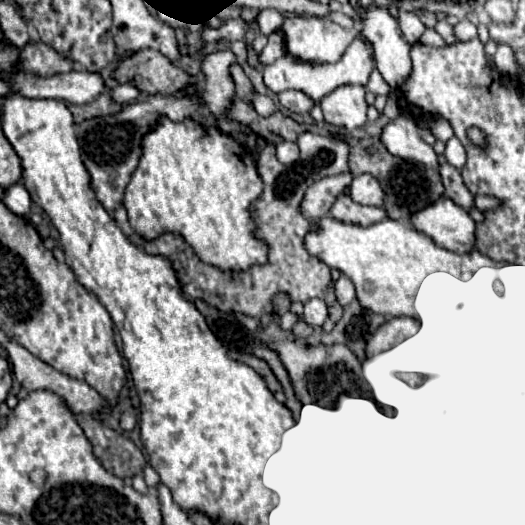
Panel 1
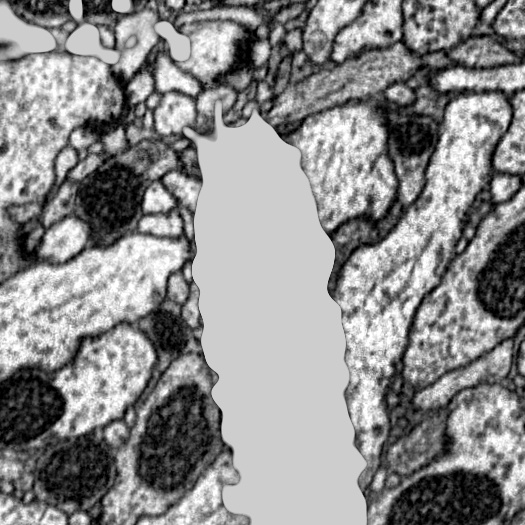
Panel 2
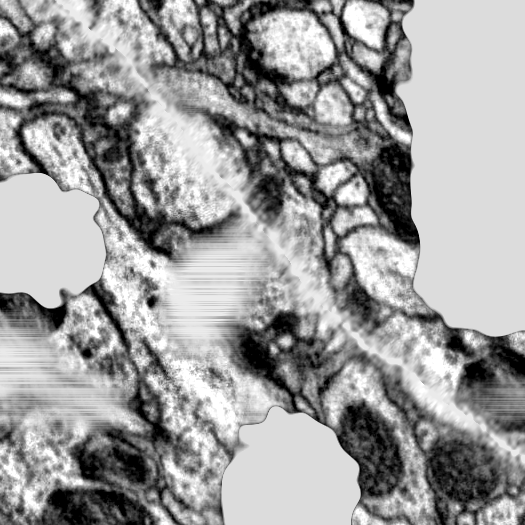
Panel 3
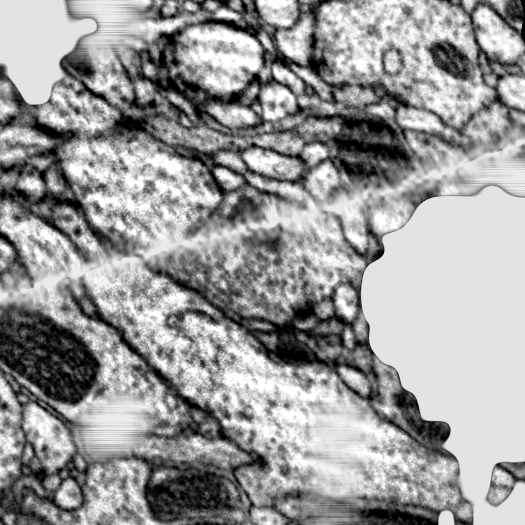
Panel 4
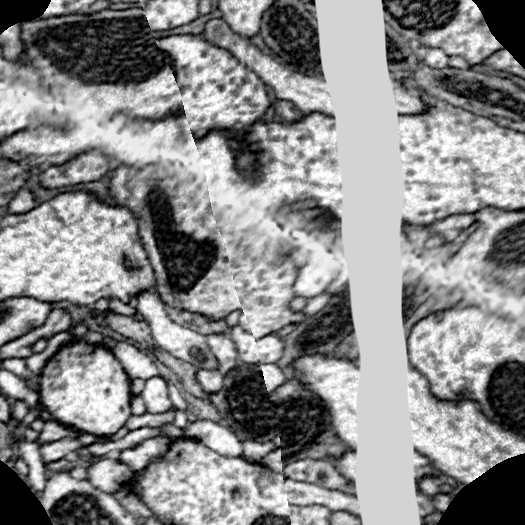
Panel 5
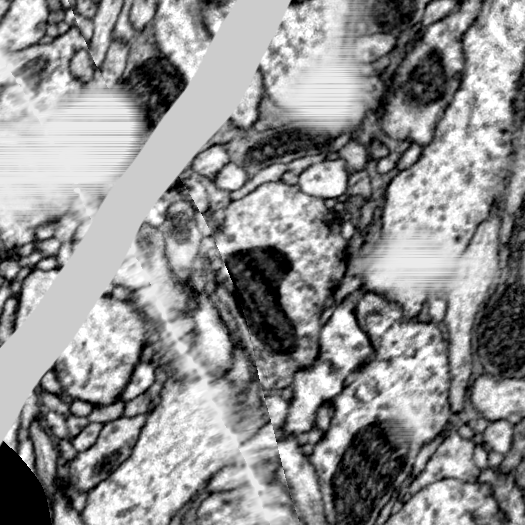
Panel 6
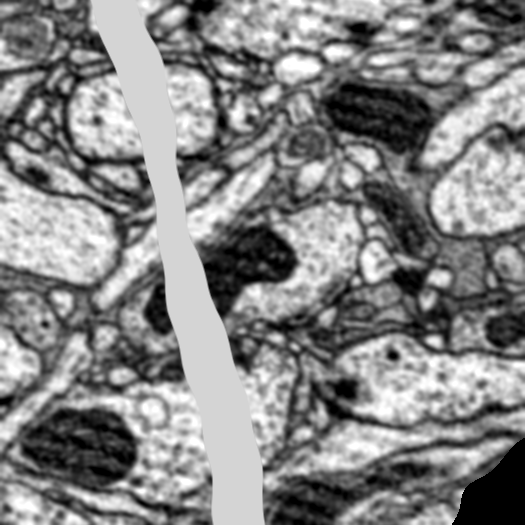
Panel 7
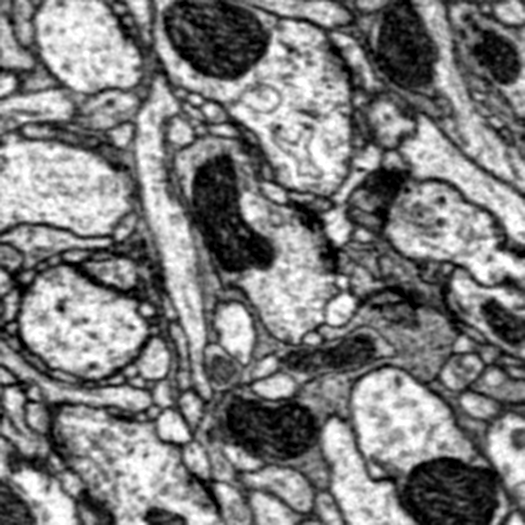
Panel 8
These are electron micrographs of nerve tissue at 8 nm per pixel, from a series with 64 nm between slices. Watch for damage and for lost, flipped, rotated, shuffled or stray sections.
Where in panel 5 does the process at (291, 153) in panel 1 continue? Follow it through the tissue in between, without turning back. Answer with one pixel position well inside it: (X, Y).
(190, 345)

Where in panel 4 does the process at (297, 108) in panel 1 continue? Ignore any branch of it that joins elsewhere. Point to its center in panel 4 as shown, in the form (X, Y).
(251, 93)

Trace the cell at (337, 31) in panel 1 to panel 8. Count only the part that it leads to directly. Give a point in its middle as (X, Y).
(70, 320)

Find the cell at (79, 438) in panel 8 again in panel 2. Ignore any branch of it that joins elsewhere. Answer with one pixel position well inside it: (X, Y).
(31, 105)

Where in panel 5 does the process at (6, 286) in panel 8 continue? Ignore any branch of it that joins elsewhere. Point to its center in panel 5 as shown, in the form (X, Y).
(12, 386)

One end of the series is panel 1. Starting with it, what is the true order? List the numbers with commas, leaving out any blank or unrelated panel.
1, 2, 3, 4, 5, 6, 7, 8

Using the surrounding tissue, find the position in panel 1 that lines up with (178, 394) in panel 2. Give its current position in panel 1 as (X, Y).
(352, 390)

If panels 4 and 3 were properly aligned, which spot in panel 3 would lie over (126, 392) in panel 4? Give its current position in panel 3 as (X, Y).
(88, 347)

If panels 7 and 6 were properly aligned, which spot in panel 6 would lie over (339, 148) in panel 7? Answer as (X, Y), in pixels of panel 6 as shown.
(193, 172)

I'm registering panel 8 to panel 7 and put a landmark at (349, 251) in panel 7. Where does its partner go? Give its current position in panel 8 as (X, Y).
(314, 301)

